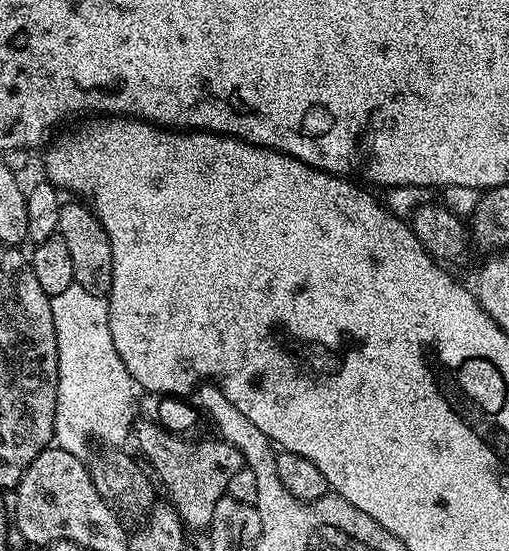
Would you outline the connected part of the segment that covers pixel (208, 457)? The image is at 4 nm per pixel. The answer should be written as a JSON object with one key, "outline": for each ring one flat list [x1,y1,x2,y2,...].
{"outline":[[151,418,136,419,133,425,133,440,139,443,143,451,142,459,149,465,150,471,157,477,158,483,167,487,166,496,174,505,179,517,188,529,210,529,213,510,217,502,227,495,227,487,237,470,244,468,243,455,237,446,228,440,183,440,182,435,171,432,156,424]]}

